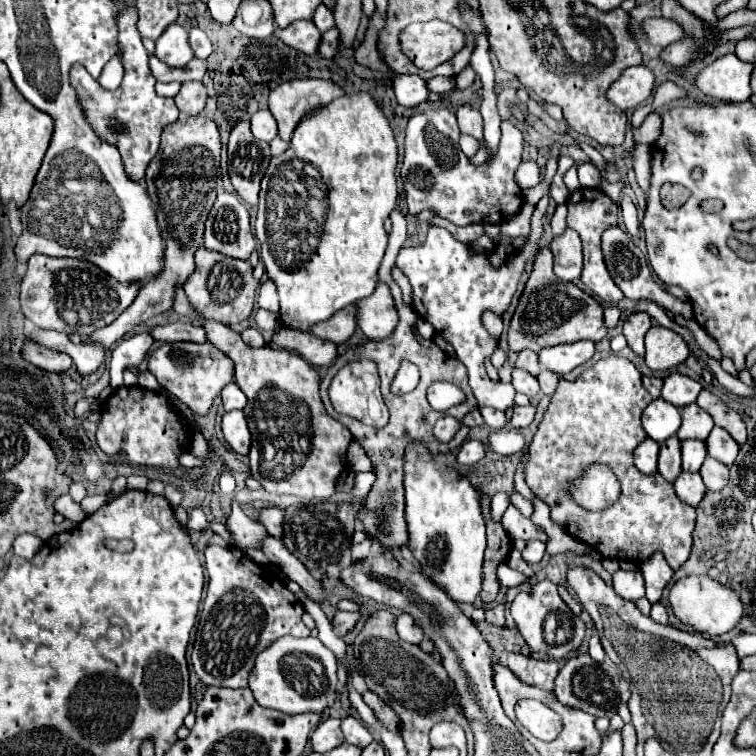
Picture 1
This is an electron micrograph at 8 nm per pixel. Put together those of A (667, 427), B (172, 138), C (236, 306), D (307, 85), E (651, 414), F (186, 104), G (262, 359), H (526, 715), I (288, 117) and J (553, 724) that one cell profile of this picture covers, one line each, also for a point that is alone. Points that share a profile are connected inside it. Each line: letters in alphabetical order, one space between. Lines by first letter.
A E
B
C
D I
F
G
H J

